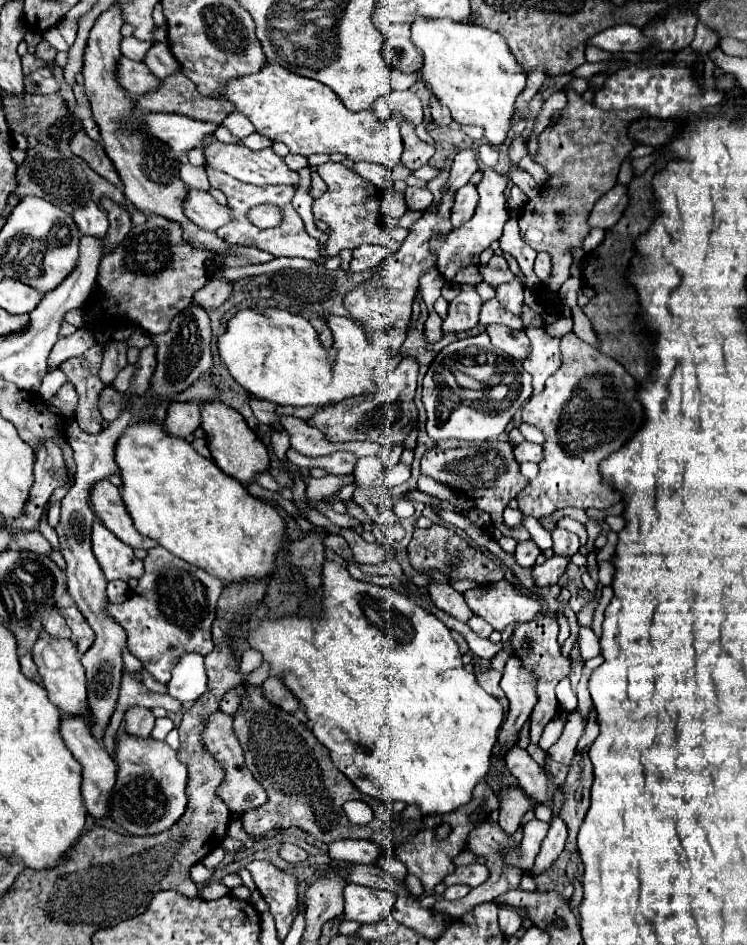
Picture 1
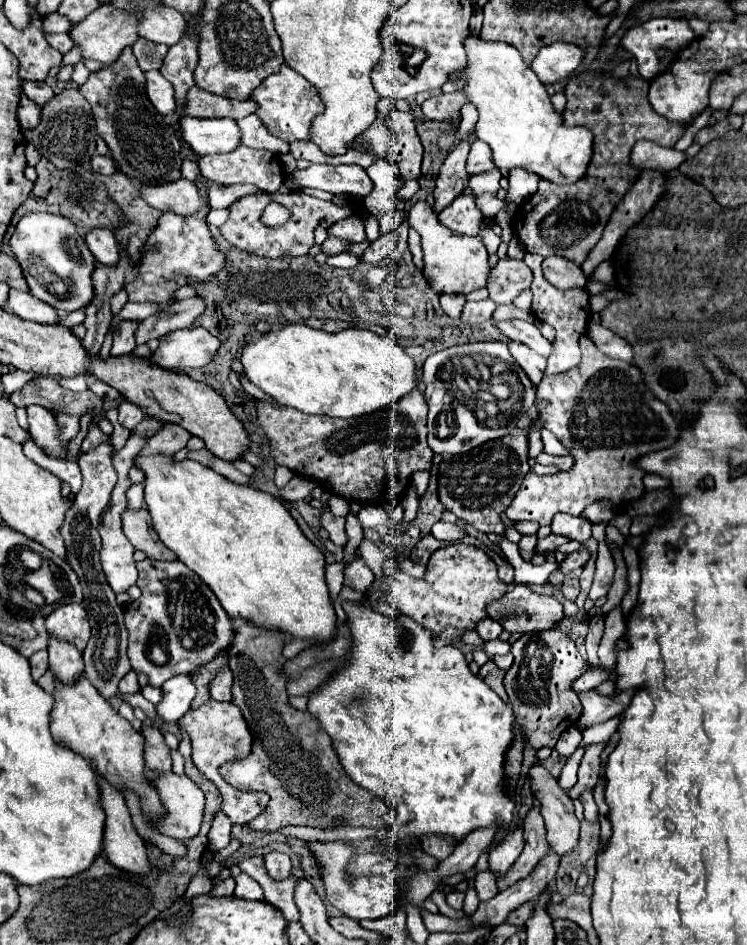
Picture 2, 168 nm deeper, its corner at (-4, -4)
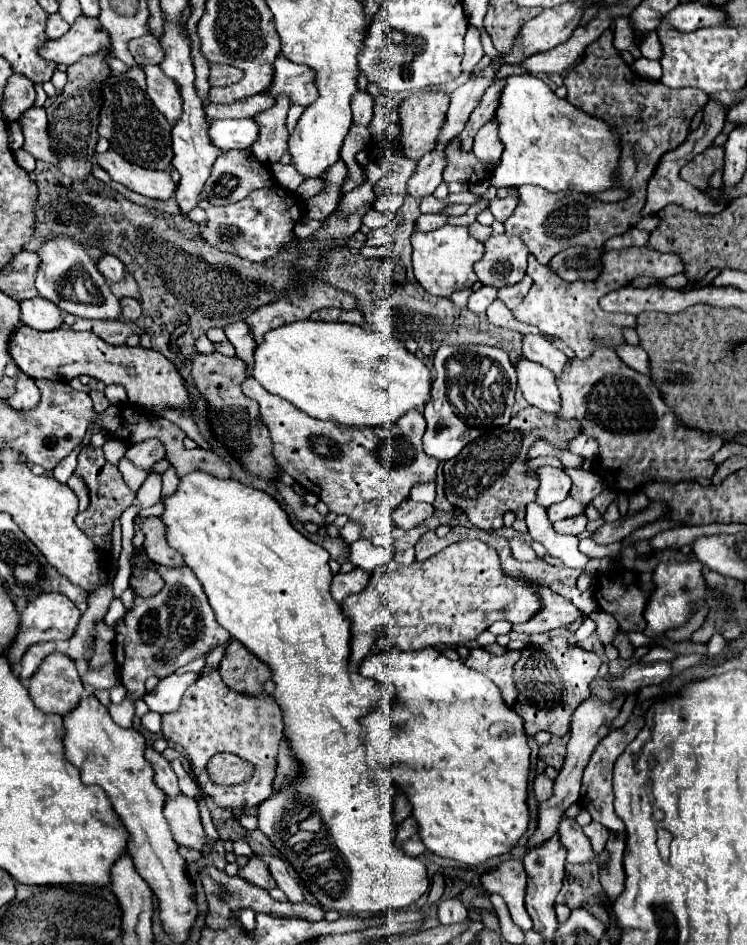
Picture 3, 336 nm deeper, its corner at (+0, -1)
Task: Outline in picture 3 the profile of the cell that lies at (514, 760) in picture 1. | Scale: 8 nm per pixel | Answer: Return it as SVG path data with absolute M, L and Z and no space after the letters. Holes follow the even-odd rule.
M564 818L560 822L558 834L560 834L560 842L568 848L566 860L570 864L586 864L586 862L592 862L596 858L588 836L582 832L582 828L576 824L576 820Z

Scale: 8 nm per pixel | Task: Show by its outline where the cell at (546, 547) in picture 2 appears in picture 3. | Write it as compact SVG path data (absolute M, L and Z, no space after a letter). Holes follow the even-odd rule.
M580 514L580 516L576 516L576 518L564 518L564 520L556 522L554 528L556 528L556 532L560 532L560 534L574 534L574 536L578 536L580 532L586 530L586 522L588 522L586 514Z

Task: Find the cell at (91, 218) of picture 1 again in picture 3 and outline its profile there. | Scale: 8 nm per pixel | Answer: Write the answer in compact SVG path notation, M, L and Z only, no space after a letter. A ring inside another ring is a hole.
M104 254L104 258L98 260L98 270L102 272L102 276L106 276L112 282L120 282L126 276L126 268L120 260L116 260L116 256L112 254Z

